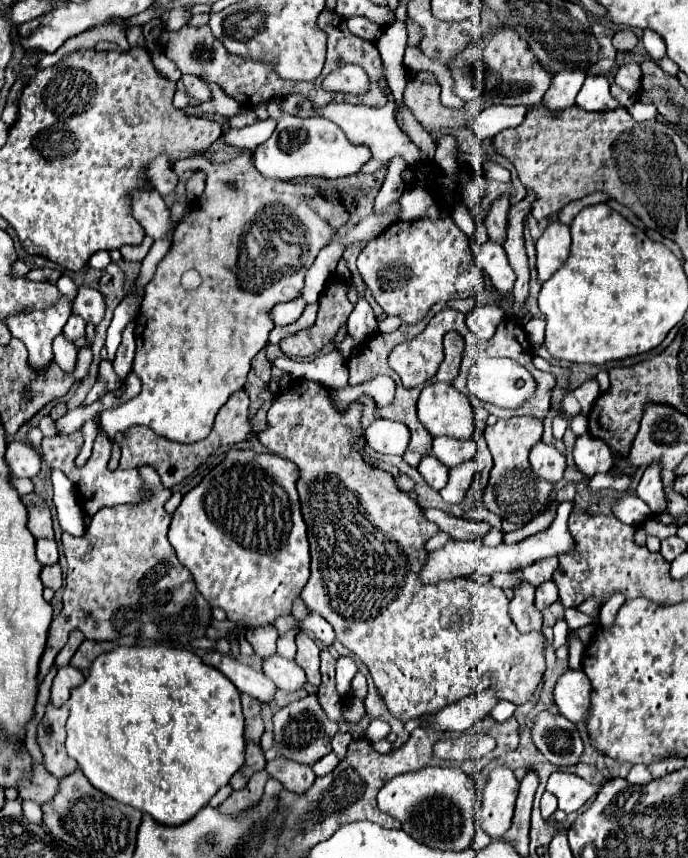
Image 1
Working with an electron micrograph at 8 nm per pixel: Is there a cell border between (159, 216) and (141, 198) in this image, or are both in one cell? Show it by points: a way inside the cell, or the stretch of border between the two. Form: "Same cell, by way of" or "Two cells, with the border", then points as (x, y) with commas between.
Same cell, by way of (153, 206)

